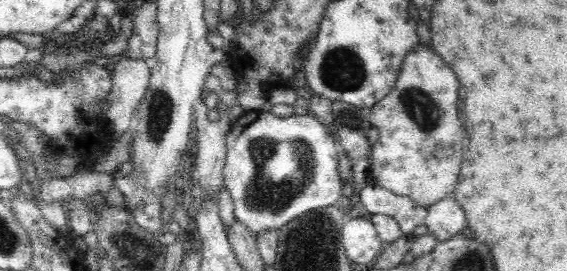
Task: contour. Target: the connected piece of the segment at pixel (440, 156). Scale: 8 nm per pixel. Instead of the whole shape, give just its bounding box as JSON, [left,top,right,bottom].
[365,45,464,208]

